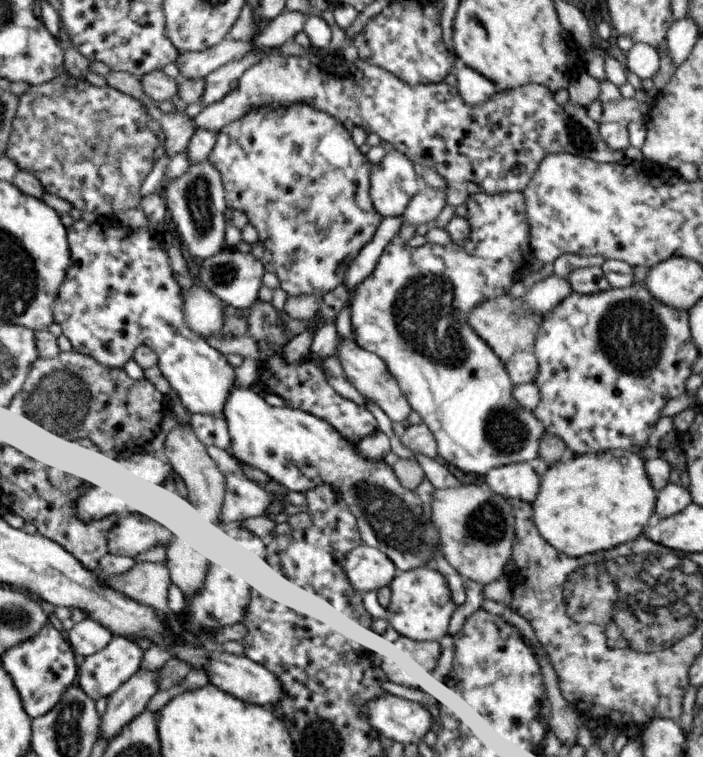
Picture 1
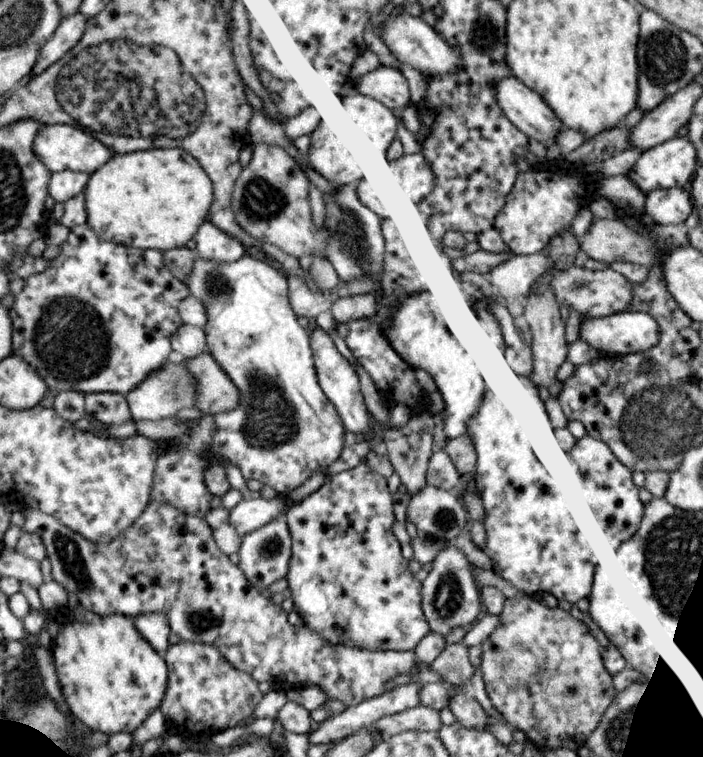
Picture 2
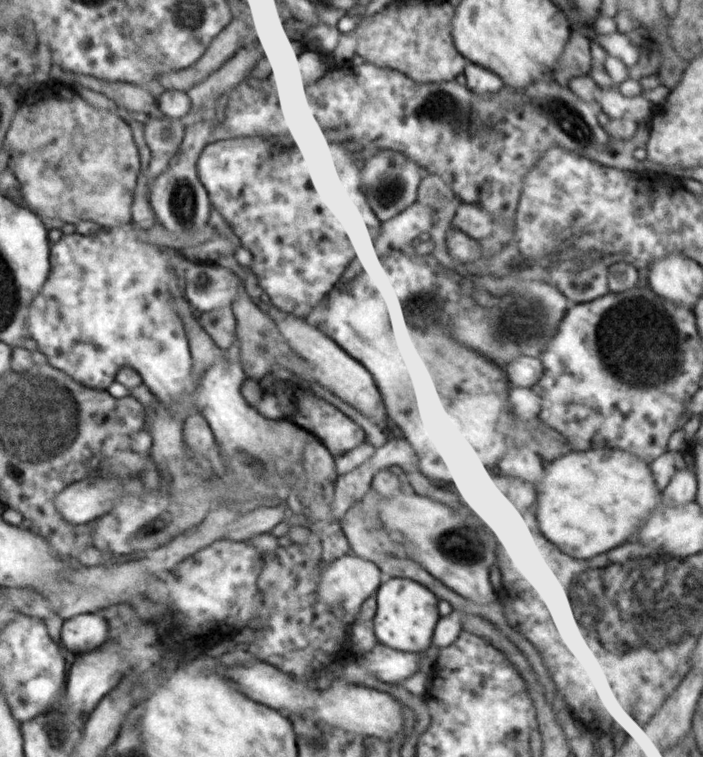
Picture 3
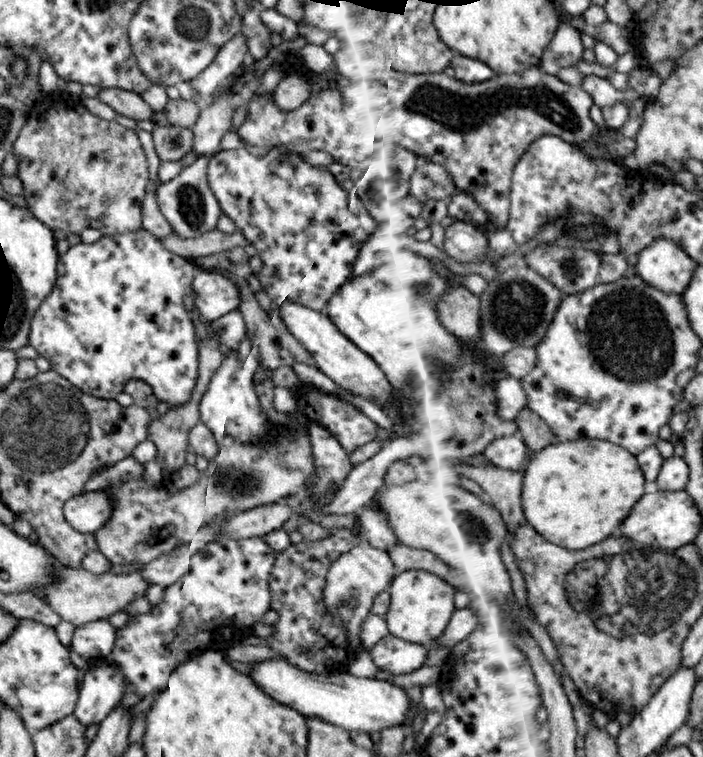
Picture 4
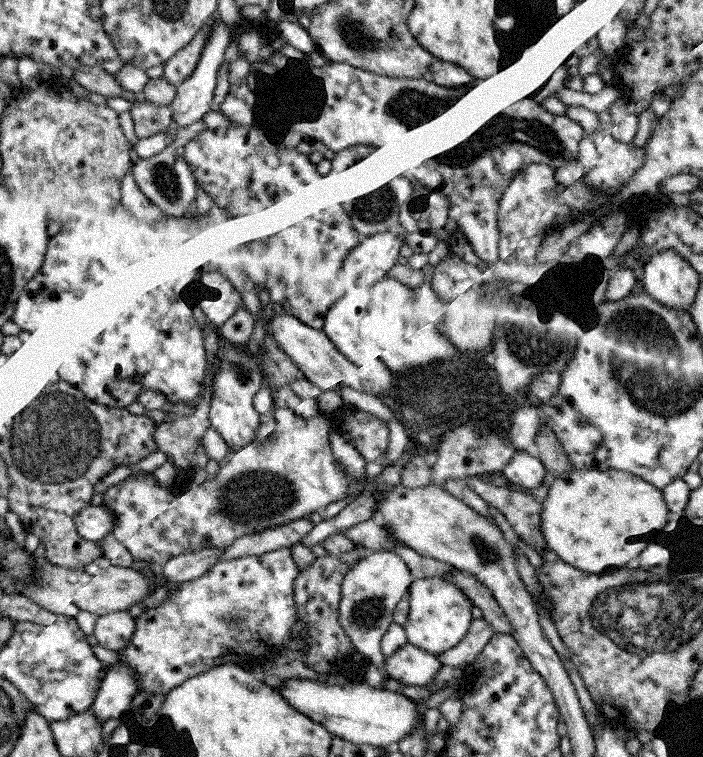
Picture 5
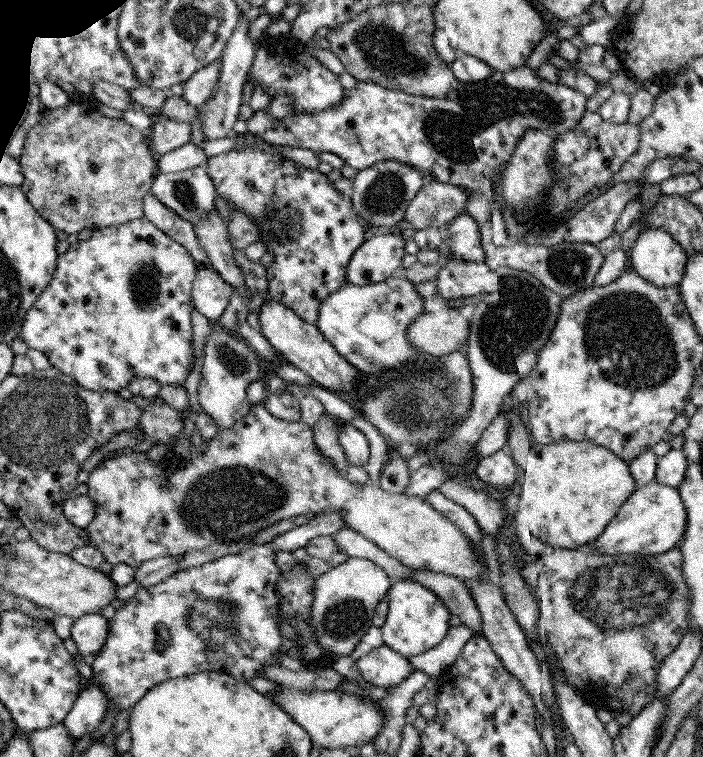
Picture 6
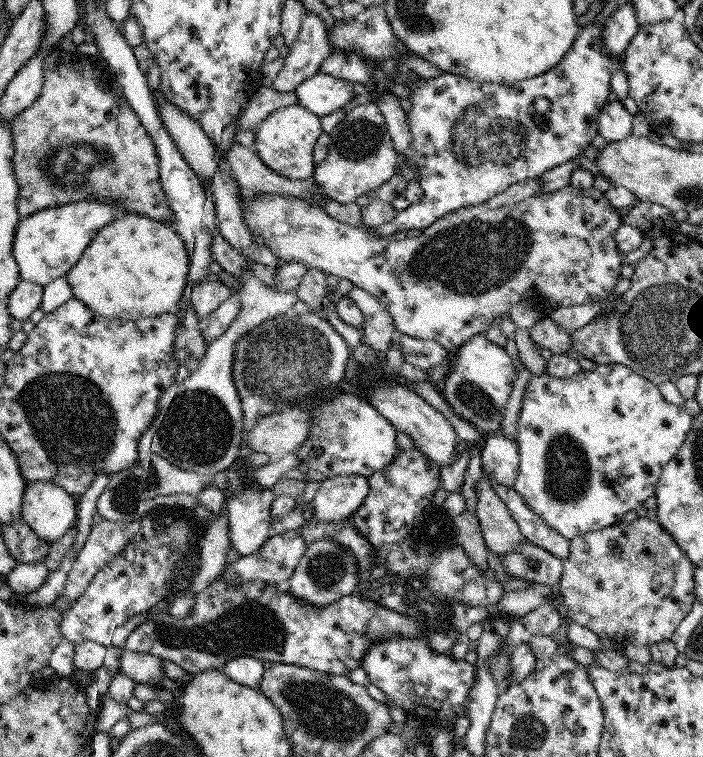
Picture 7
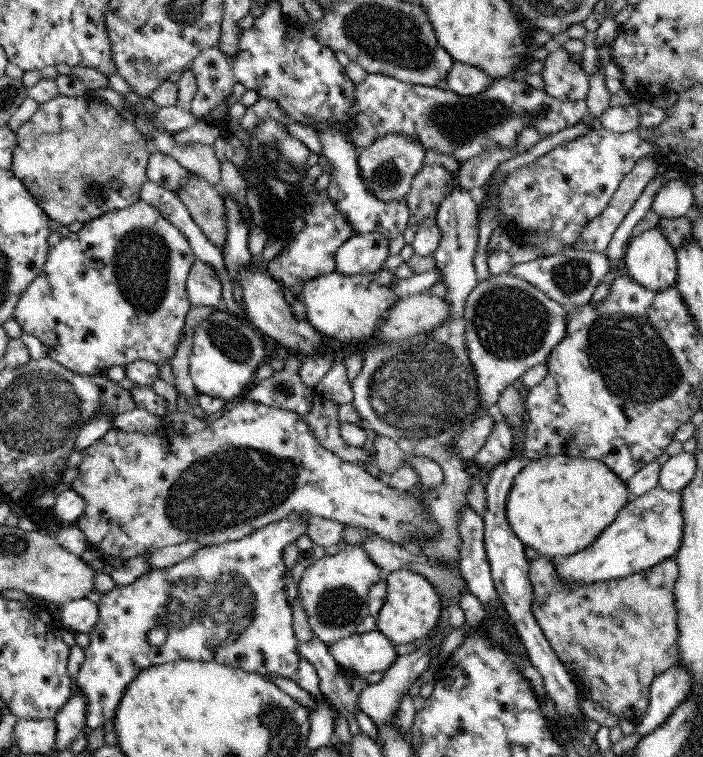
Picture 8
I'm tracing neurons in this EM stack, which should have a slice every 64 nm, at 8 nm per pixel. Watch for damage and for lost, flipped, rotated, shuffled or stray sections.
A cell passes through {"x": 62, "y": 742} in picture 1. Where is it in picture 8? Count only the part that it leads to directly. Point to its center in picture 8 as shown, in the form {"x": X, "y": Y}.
{"x": 37, "y": 737}

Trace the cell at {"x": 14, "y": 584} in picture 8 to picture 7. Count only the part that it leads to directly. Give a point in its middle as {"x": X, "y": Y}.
{"x": 678, "y": 180}

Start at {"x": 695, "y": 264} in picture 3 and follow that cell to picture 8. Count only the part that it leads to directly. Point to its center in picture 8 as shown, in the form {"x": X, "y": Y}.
{"x": 650, "y": 259}

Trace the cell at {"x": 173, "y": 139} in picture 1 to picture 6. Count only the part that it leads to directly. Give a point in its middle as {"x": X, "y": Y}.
{"x": 168, "y": 135}

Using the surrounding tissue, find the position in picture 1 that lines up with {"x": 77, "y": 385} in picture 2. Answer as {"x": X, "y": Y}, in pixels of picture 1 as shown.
{"x": 617, "y": 292}

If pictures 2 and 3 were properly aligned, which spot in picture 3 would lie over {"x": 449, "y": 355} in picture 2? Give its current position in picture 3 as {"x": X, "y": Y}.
{"x": 251, "y": 440}

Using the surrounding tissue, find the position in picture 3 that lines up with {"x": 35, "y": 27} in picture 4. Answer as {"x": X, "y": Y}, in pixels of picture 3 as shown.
{"x": 27, "y": 17}

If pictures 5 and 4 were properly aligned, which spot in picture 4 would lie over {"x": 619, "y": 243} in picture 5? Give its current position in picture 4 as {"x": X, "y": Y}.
{"x": 613, "y": 225}

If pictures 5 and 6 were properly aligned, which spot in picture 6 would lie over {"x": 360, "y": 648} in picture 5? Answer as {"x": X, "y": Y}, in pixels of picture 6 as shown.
{"x": 338, "y": 650}

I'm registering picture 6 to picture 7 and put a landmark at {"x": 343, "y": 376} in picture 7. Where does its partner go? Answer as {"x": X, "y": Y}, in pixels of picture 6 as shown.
{"x": 364, "y": 383}

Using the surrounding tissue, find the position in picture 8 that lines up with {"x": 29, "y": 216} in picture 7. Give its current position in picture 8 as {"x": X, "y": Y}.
{"x": 668, "y": 559}

